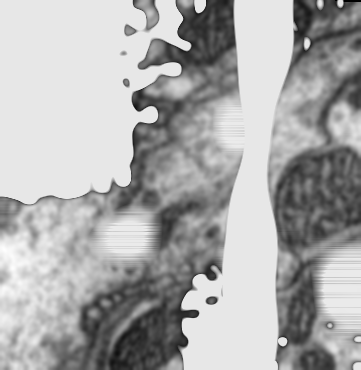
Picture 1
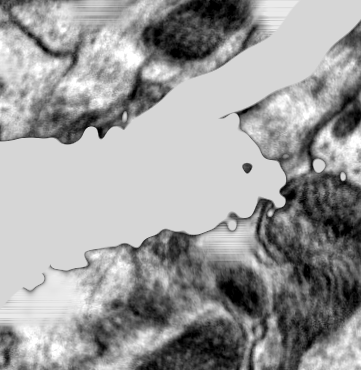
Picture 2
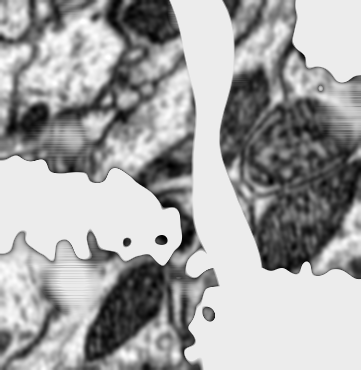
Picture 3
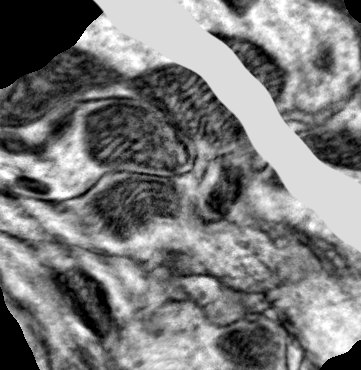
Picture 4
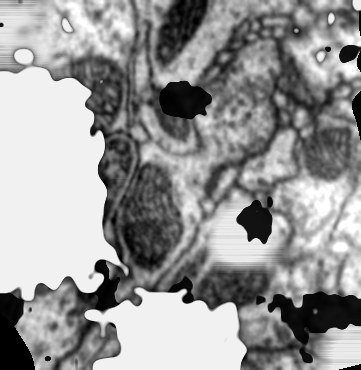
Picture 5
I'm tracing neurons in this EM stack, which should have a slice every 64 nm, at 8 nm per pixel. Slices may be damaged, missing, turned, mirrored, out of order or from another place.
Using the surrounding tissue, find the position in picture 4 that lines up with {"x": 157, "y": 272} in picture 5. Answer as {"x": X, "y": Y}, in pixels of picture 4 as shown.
{"x": 74, "y": 233}

